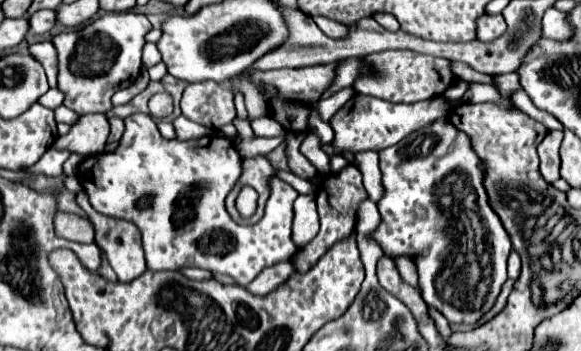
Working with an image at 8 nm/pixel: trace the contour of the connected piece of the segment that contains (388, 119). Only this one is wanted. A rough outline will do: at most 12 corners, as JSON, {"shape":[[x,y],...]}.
{"shape":[[355,95],[333,119],[329,155],[381,151],[449,113],[443,97]]}

